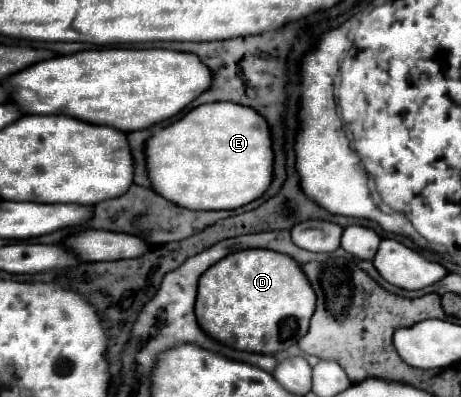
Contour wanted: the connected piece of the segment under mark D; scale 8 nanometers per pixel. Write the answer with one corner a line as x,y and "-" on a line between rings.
271,249
235,251
199,277
195,313
207,335
239,351
277,353
297,343
309,329
315,293
291,255

